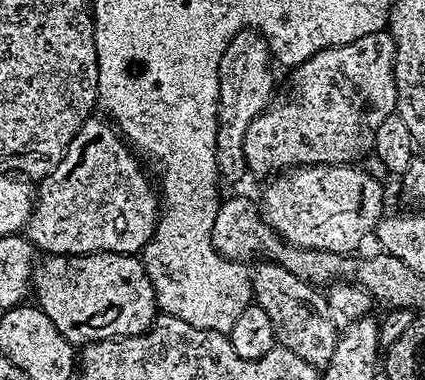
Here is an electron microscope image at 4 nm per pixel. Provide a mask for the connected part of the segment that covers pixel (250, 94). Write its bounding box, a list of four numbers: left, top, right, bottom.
[217,29,273,180]

